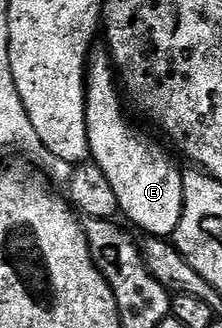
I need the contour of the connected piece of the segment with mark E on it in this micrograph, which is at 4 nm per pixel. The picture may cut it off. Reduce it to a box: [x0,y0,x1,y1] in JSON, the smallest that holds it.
[85,49,185,239]

